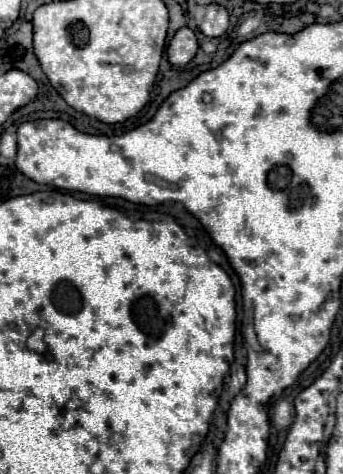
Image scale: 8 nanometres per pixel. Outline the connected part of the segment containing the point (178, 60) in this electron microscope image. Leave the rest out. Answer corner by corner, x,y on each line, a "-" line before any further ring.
181,28
167,46
167,56
173,66
185,66
197,52
197,38
191,28

